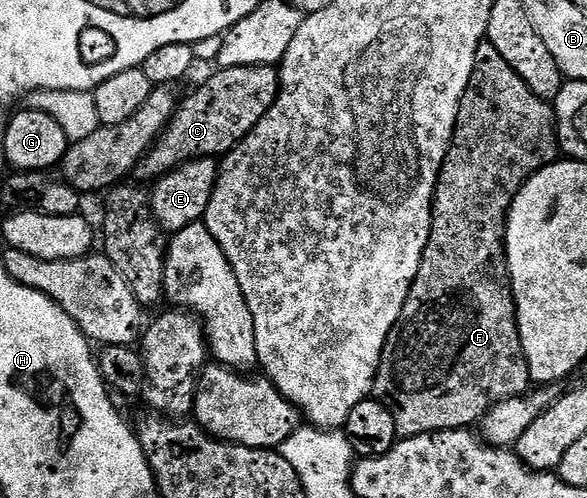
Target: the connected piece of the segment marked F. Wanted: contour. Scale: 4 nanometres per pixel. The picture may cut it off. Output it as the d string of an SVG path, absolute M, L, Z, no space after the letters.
M489 40L482 41L479 51L475 51L475 67L471 71L471 83L463 95L457 112L457 122L453 128L453 143L447 151L437 180L437 190L433 196L433 229L429 232L429 242L423 251L419 271L411 283L407 303L395 327L387 335L387 343L383 347L383 355L377 368L377 377L373 380L372 396L382 401L391 411L398 438L418 437L424 433L438 433L444 429L476 426L492 405L530 392L529 368L519 339L517 314L513 307L513 290L509 288L509 274L505 267L505 219L509 215L513 196L519 192L521 186L540 169L553 164L558 157L557 117L553 114L552 104L546 98L535 95L529 90L527 83L523 83L521 76L499 55L499 51L495 51L495 47Z

